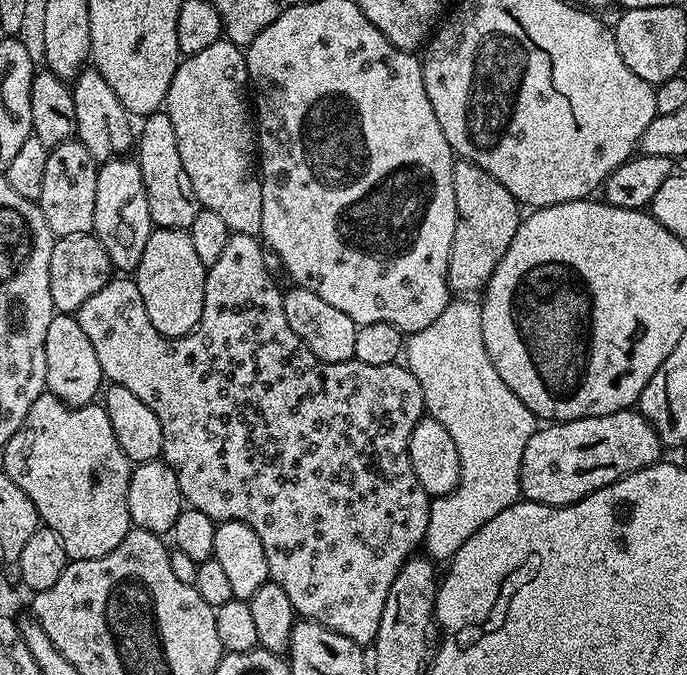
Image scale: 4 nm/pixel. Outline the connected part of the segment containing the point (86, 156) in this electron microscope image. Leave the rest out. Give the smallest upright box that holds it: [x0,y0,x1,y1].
[38,139,98,237]

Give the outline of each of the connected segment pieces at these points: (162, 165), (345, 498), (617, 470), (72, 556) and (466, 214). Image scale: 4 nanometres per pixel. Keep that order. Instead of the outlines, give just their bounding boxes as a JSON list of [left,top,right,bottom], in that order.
[[134,111,201,229],[74,232,430,646],[520,410,662,508],[2,390,133,561],[448,159,522,298]]

